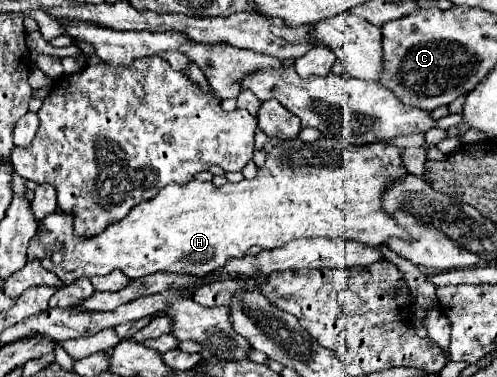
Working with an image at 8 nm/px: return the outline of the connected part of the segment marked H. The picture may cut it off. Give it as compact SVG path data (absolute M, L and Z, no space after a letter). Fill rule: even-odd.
M298 138L280 142L268 152L266 164L258 170L254 180L240 180L236 184L226 182L224 186L214 186L212 182L192 180L184 186L168 184L152 200L134 206L128 216L120 222L110 224L104 232L84 238L74 234L74 216L68 212L52 212L40 222L34 240L30 240L30 260L42 260L42 266L54 274L64 284L72 284L82 276L102 276L112 270L124 272L130 280L142 278L154 272L190 274L206 276L208 272L226 264L228 258L244 256L252 246L260 248L282 248L290 240L298 238L344 238L360 244L384 244L388 236L406 238L406 232L382 212L382 192L386 186L406 174L400 158L400 148L378 144L364 146L344 146L332 138L320 138L316 142L302 142Z

